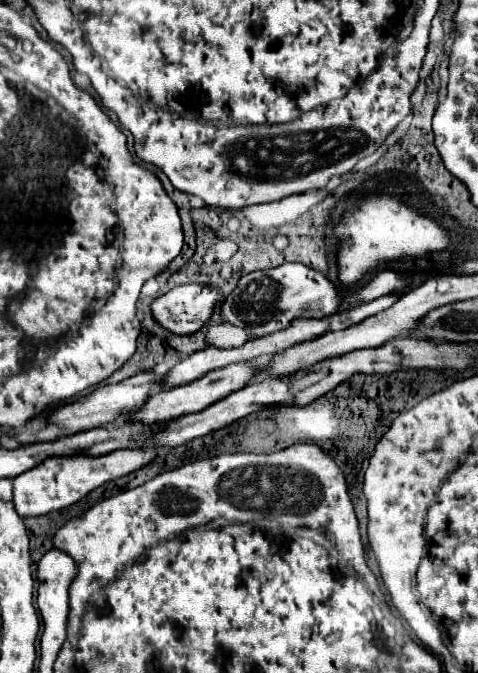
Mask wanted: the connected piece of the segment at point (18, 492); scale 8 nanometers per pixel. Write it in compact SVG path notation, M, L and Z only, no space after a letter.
M117 449L117 451L111 451L101 457L91 457L91 455L51 457L13 479L13 507L21 517L47 515L51 511L65 509L65 507L77 503L79 499L83 499L89 491L101 487L103 483L133 473L135 469L149 463L153 457L155 457L155 449L151 449L151 451Z

